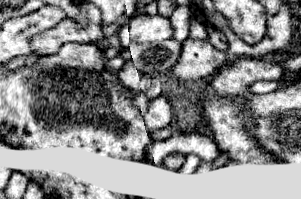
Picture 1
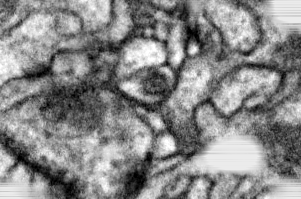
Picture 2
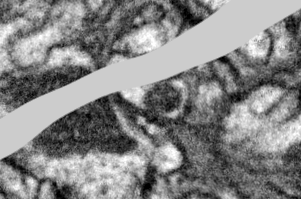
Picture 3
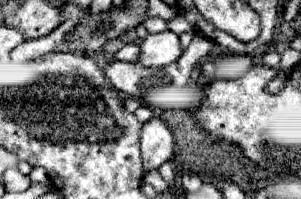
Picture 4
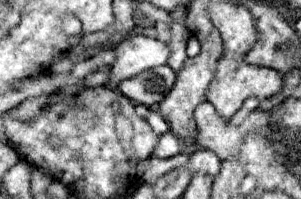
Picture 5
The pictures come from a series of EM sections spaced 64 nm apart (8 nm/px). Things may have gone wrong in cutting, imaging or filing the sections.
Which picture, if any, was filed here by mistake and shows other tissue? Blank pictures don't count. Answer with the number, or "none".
none

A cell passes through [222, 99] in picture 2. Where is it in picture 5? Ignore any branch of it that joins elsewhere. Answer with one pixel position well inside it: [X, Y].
[236, 81]

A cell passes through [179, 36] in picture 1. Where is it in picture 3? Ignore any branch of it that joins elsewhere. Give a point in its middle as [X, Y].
[173, 29]

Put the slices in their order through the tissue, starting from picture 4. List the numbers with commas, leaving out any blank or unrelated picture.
4, 3, 1, 2, 5

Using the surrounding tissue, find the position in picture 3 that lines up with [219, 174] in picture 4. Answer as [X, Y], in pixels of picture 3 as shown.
[230, 194]

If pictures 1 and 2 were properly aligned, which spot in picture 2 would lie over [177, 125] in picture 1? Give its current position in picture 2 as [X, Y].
[183, 151]

